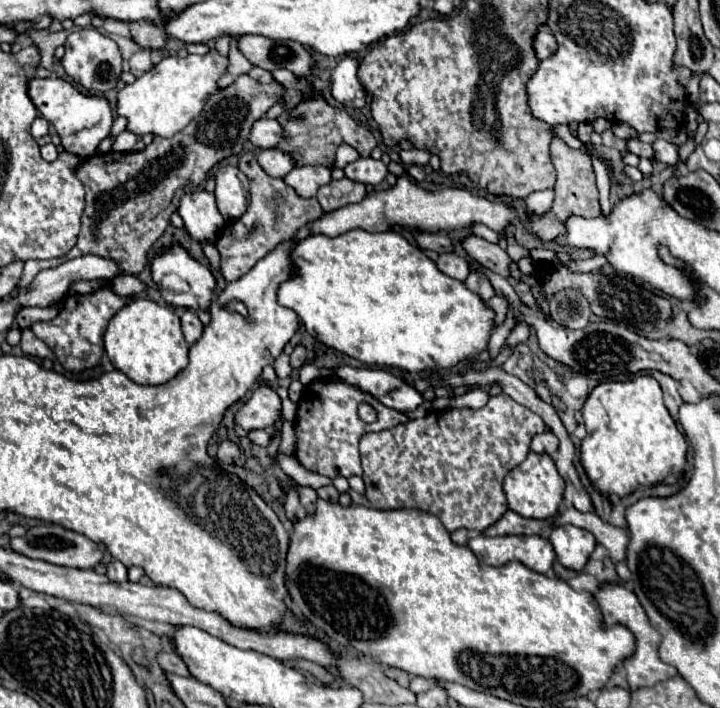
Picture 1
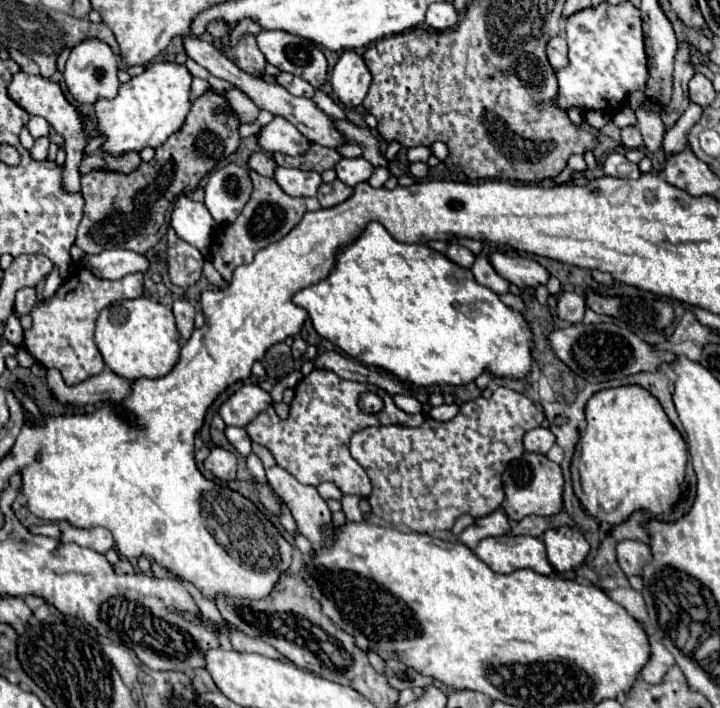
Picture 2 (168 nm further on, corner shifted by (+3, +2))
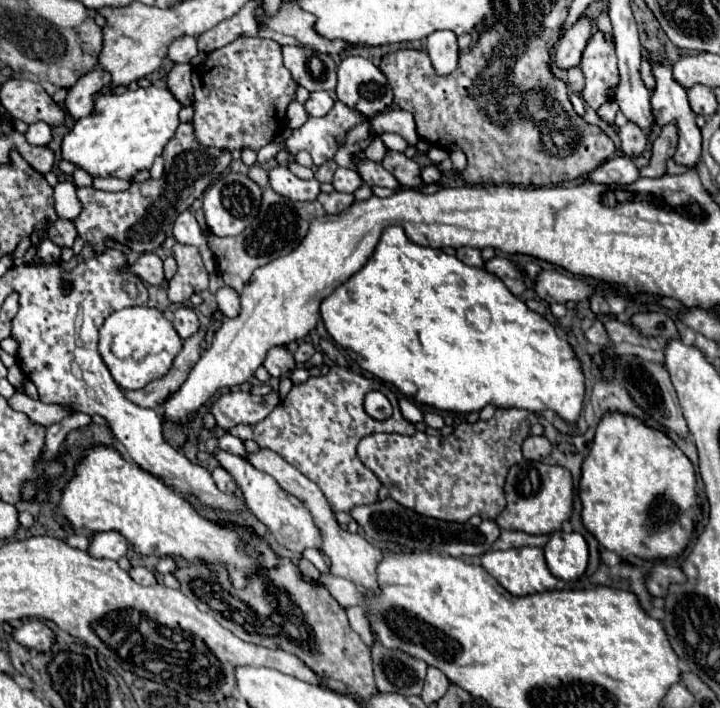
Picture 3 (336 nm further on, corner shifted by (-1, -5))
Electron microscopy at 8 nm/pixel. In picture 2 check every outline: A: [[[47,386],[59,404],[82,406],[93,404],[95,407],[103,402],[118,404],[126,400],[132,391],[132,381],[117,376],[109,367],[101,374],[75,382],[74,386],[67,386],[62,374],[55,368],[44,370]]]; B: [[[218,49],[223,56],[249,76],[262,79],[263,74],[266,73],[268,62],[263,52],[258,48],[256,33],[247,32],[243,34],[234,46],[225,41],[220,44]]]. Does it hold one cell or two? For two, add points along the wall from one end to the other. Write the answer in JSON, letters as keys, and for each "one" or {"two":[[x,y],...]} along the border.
{"A":"one","B":"one"}

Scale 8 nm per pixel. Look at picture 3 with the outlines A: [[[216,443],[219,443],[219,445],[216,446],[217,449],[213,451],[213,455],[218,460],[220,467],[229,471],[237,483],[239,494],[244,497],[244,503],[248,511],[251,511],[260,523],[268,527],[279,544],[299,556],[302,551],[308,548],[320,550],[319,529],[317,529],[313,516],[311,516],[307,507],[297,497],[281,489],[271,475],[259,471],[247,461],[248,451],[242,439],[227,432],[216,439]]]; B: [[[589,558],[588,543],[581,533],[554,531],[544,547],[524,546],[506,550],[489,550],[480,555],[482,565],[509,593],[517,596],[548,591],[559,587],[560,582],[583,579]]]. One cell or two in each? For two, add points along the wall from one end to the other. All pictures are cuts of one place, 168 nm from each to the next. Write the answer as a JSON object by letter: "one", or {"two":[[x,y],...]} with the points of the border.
{"A":{"two":[[217,449],[226,450],[245,458]]},"B":{"two":[[542,548],[545,562],[550,572],[559,582]]}}

